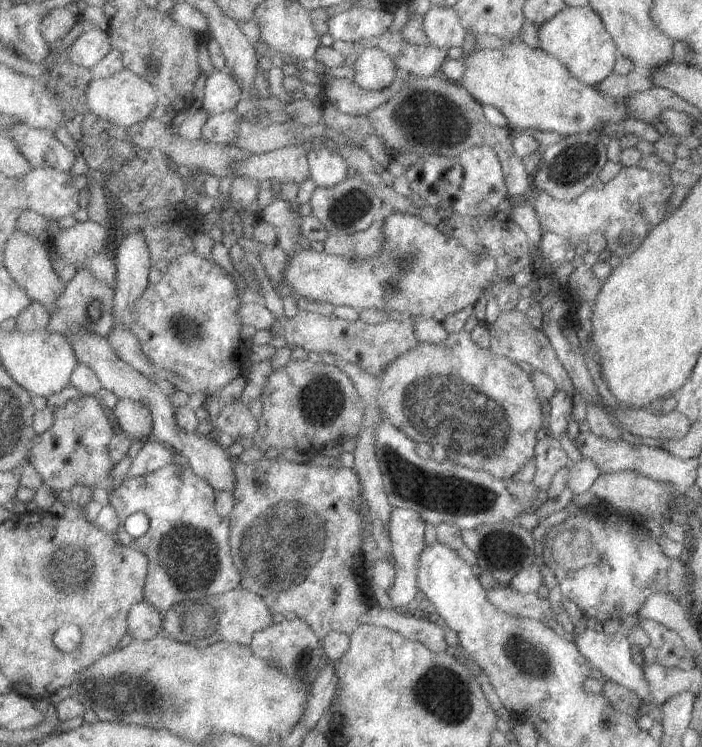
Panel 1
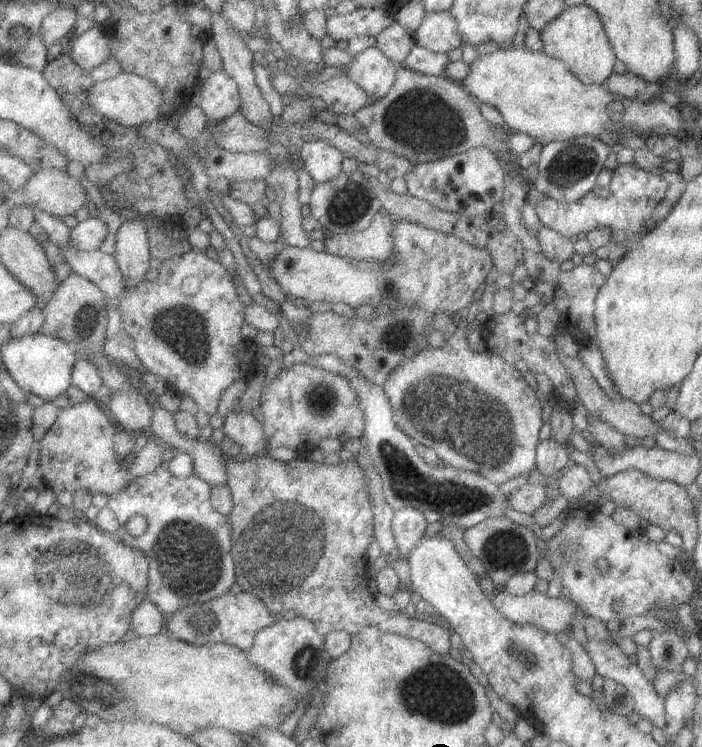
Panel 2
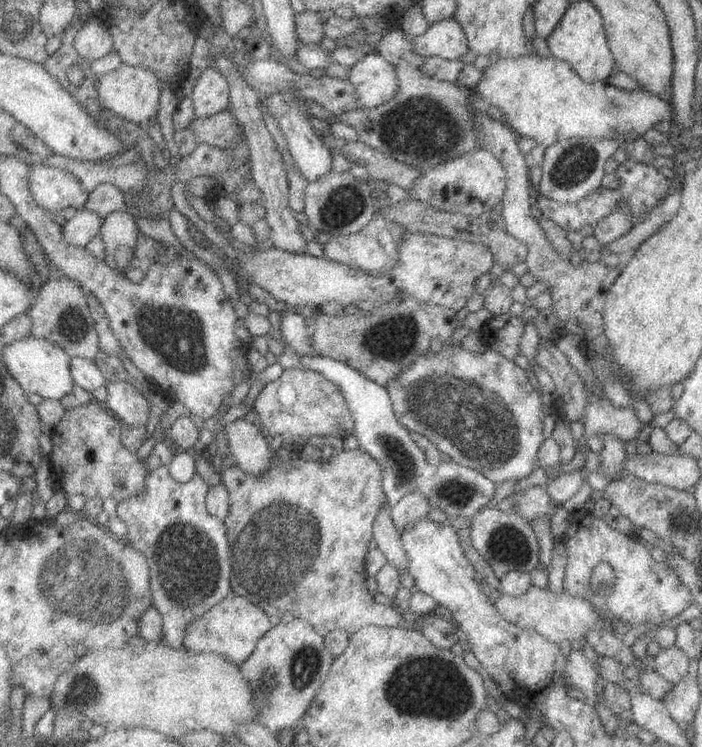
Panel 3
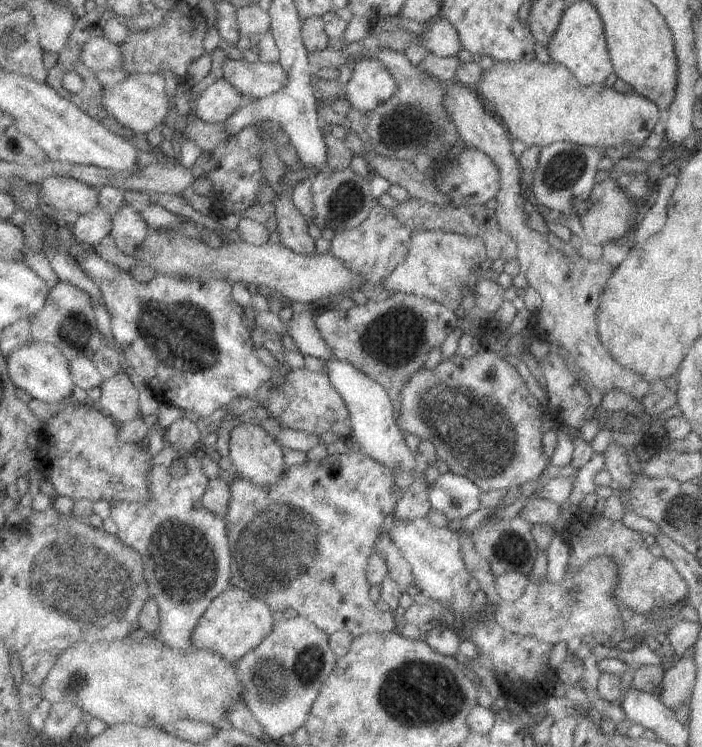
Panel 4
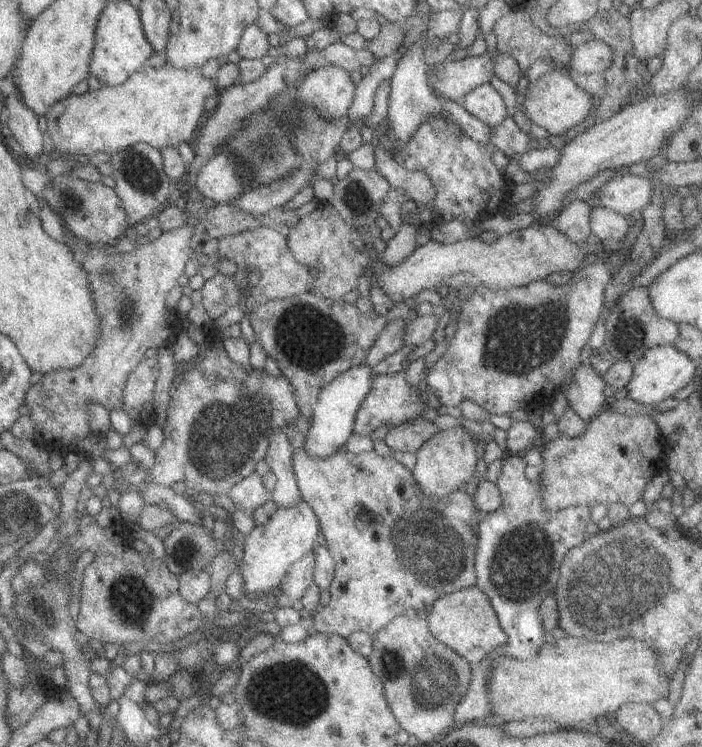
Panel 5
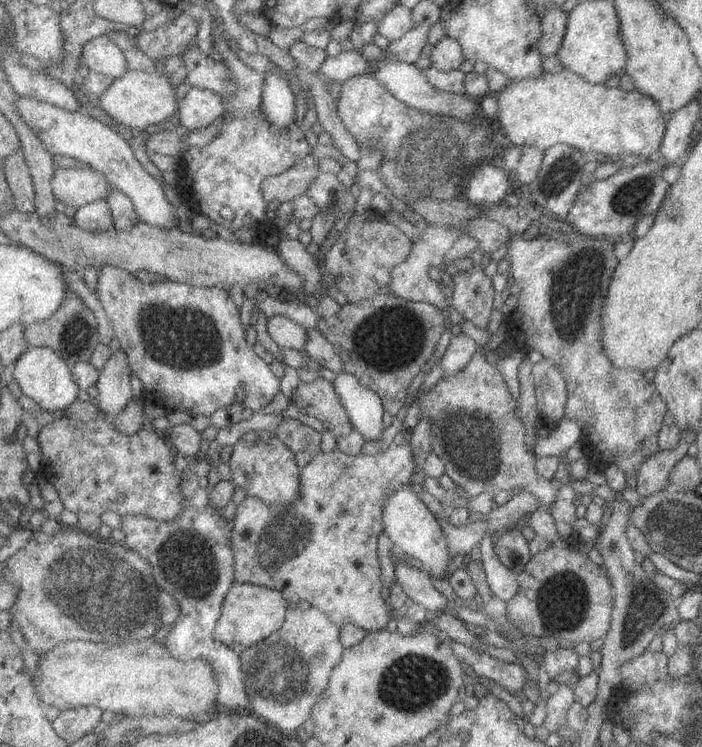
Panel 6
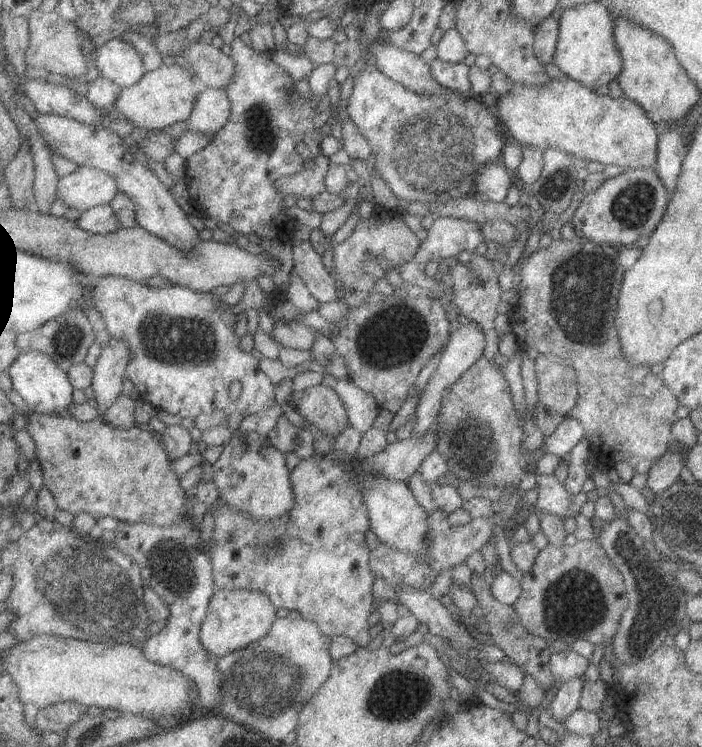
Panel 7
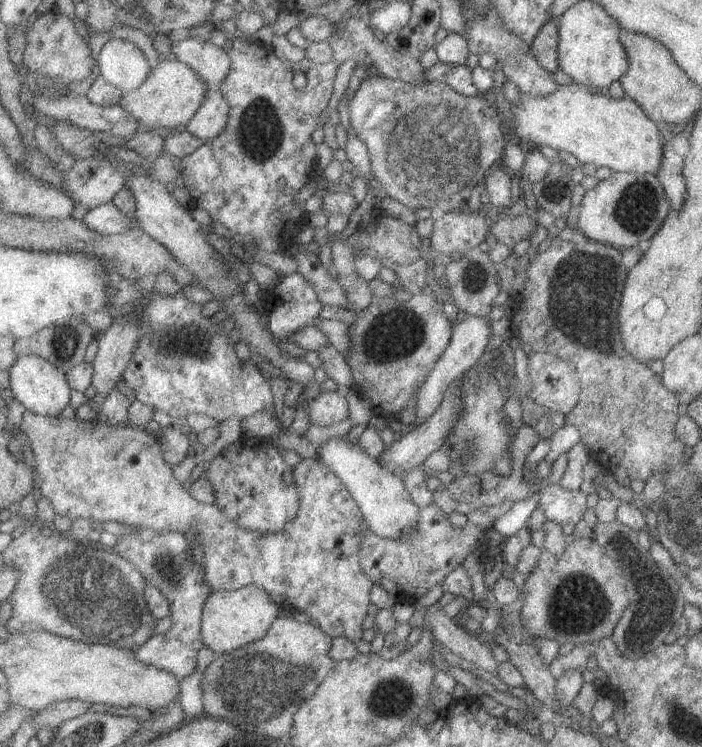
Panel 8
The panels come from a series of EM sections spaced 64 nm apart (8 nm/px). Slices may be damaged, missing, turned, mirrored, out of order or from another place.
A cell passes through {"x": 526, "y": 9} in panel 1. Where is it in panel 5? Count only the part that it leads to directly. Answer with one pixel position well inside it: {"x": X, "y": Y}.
{"x": 155, "y": 16}

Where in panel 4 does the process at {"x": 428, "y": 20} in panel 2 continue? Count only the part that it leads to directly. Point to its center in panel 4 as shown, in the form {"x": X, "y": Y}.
{"x": 442, "y": 38}

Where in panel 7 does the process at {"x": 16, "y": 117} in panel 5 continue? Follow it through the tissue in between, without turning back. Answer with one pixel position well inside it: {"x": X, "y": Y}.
{"x": 668, "y": 164}

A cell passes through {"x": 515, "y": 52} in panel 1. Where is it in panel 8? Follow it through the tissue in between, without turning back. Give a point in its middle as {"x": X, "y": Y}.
{"x": 615, "y": 134}

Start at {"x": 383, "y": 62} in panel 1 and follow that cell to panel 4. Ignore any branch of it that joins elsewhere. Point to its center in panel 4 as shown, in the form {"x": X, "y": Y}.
{"x": 371, "y": 84}

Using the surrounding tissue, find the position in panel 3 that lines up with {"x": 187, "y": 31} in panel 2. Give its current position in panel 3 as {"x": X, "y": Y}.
{"x": 180, "y": 23}

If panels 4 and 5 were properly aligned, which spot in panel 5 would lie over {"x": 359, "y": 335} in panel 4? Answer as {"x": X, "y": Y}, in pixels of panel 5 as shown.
{"x": 342, "y": 335}

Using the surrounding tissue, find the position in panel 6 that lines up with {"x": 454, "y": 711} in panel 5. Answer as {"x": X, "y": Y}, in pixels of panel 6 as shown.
{"x": 260, "y": 703}

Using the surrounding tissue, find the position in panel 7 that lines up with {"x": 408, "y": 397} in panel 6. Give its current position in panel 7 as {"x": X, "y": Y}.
{"x": 409, "y": 395}

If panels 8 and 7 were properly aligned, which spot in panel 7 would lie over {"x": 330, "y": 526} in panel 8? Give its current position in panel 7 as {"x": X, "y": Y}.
{"x": 330, "y": 526}

